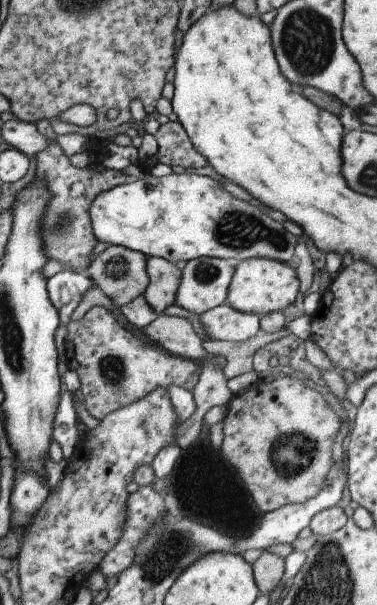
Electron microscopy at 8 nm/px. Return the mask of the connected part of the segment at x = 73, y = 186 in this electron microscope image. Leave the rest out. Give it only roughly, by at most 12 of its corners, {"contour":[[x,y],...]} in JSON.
{"contour":[[43,118],[47,140],[33,176],[51,200],[39,226],[43,250],[84,274],[97,244],[91,202],[130,177],[73,167]]}

